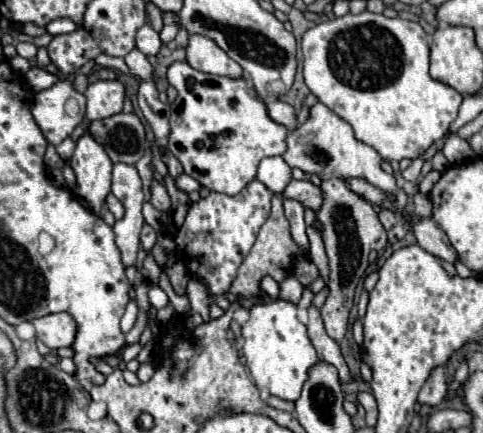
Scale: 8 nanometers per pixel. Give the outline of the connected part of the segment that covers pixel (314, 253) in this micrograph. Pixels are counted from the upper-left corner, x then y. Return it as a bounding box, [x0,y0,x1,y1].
[305,208,329,284]

